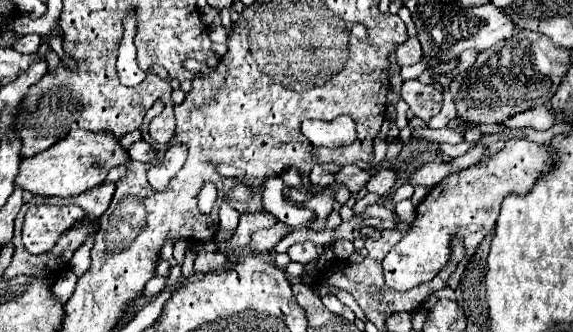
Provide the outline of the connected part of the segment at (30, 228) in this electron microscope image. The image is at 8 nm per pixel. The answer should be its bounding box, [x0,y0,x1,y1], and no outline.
[22,205,86,253]

